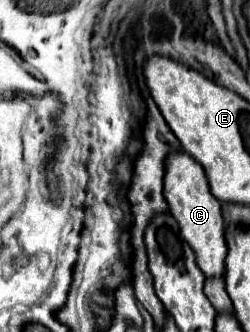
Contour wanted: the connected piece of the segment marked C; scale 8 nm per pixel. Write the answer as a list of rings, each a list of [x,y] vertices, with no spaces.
[[[172,153],[166,159],[166,177],[164,177],[164,197],[170,205],[172,217],[178,221],[180,233],[186,239],[186,243],[196,253],[196,263],[200,271],[206,275],[206,279],[222,277],[224,275],[224,261],[226,261],[226,239],[224,239],[224,219],[220,211],[218,199],[210,195],[206,175],[202,167],[190,159],[190,155],[184,153]]]

